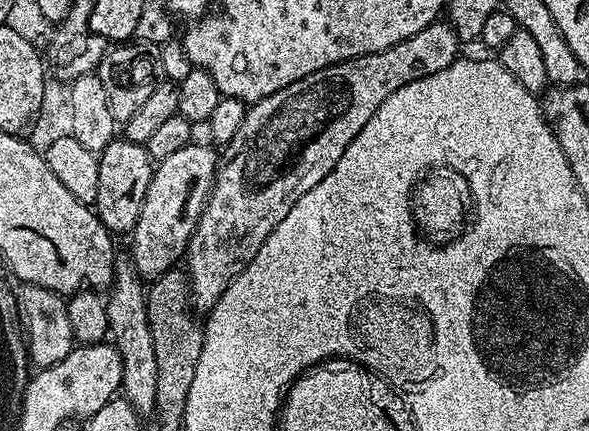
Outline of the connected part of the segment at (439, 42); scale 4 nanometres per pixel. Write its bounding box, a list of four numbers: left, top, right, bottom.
[186,21,461,309]

